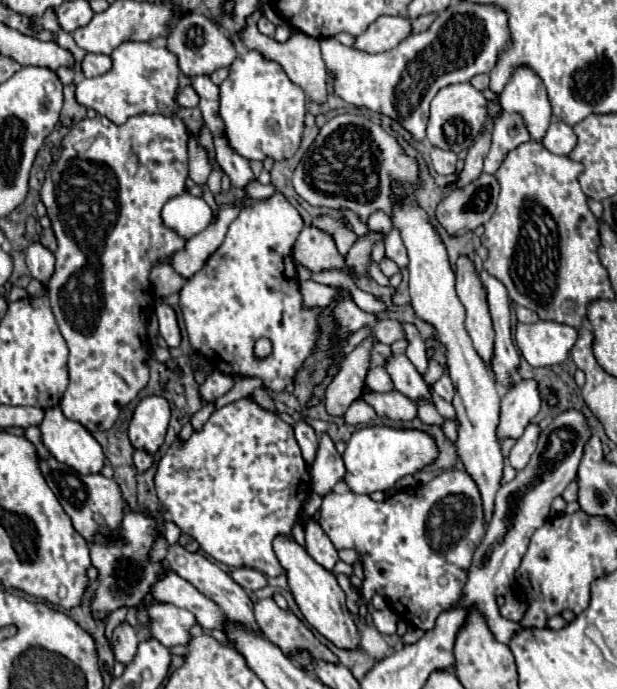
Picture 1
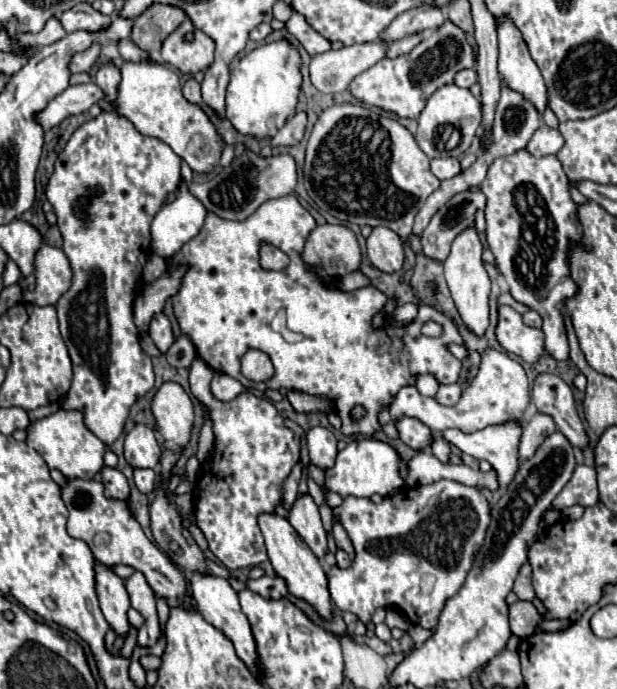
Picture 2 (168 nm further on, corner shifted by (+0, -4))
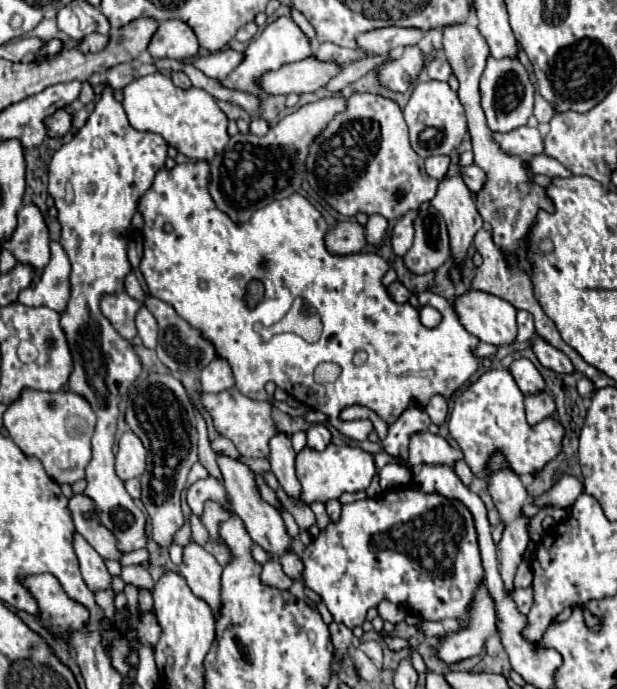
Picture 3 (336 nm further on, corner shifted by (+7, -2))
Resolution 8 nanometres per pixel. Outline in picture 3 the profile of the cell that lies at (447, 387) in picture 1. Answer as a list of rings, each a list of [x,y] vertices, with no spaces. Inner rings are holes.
[[[433,396],[433,398],[429,400],[429,404],[425,406],[425,412],[429,414],[431,422],[437,424],[437,426],[441,426],[441,424],[445,422],[447,410],[449,410],[449,402],[447,402],[443,396]]]

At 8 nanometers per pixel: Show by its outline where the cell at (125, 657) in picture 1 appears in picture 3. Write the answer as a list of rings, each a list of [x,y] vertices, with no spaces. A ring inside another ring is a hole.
[[[73,532],[73,550],[77,554],[81,574],[83,574],[85,584],[89,586],[89,590],[97,592],[97,590],[111,588],[111,574],[107,572],[103,558],[77,532]]]

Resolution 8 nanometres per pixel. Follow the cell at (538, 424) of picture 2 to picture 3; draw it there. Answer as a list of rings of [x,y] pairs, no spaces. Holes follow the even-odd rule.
[[[549,392],[529,394],[525,396],[525,410],[527,410],[527,422],[537,424],[543,418],[555,414],[555,400]]]

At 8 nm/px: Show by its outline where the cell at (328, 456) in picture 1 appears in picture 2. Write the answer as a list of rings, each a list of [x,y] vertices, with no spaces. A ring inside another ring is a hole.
[[[310,428],[306,432],[306,444],[308,444],[308,456],[314,466],[320,470],[332,468],[336,462],[336,436],[328,428]]]

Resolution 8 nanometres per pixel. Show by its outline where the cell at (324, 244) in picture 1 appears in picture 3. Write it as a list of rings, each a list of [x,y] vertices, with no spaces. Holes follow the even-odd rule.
[[[339,222],[333,230],[329,230],[325,244],[329,248],[329,252],[333,254],[355,254],[361,252],[363,246],[367,244],[365,240],[365,226],[361,226],[359,222]]]

